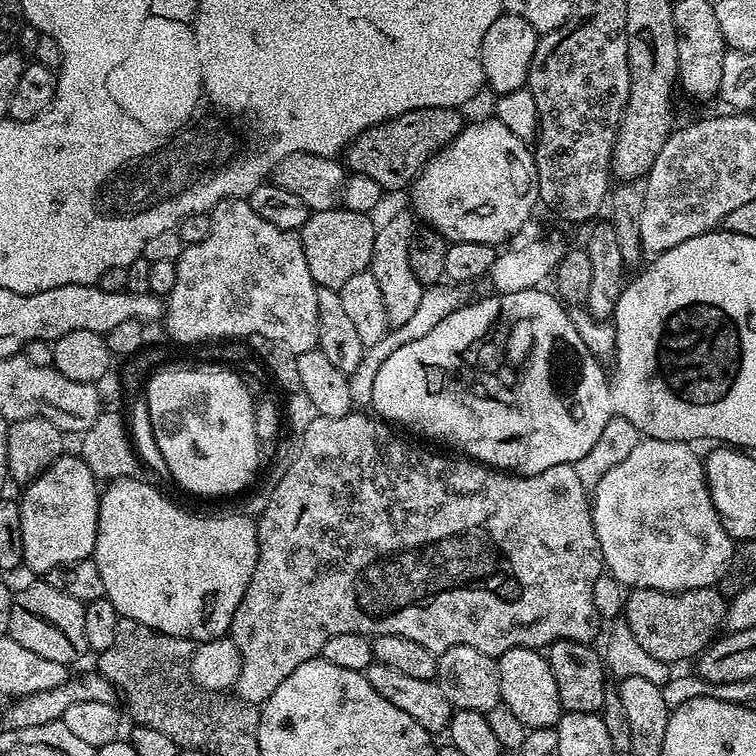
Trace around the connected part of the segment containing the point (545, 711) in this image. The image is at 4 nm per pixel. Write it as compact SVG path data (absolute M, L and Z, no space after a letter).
M534 648L506 650L496 660L500 679L500 698L525 728L553 728L560 721L562 709L558 698L558 685L554 682L554 670L550 670L547 655Z

